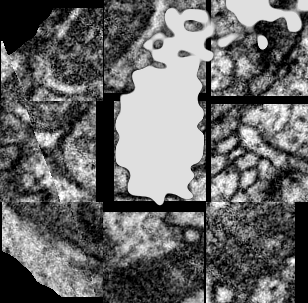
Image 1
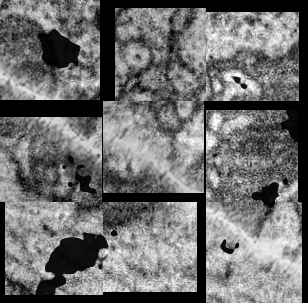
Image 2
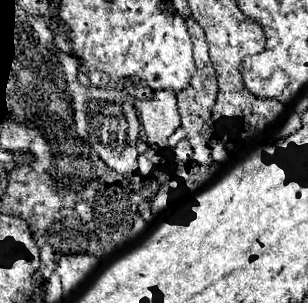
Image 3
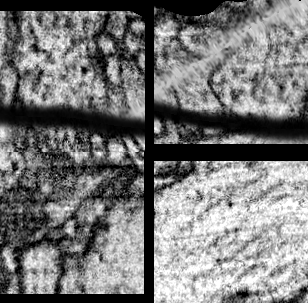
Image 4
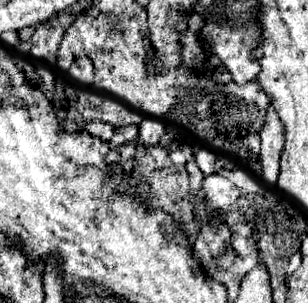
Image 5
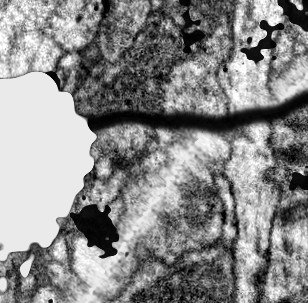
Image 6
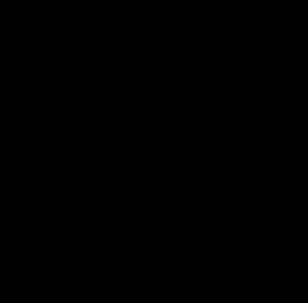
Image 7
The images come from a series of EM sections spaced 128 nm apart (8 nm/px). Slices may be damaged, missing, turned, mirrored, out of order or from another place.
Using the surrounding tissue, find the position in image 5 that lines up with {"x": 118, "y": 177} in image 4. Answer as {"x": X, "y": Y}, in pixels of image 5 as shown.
{"x": 190, "y": 181}

